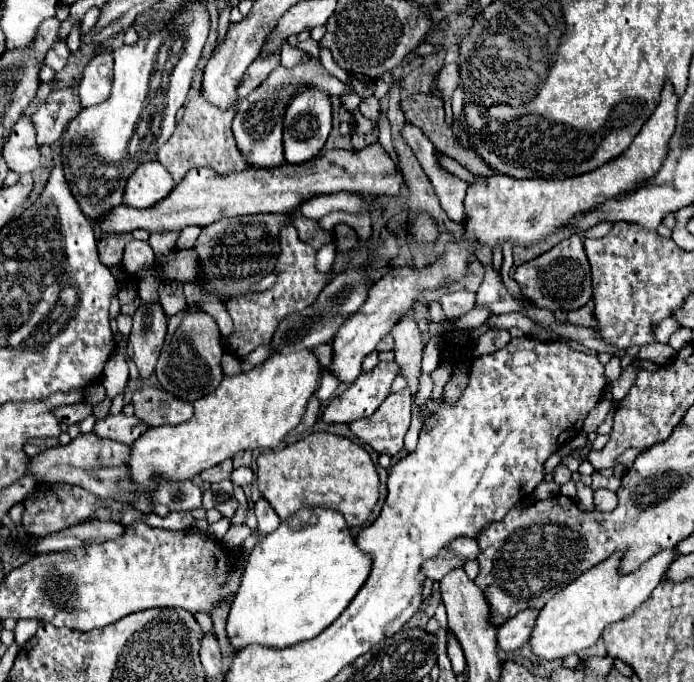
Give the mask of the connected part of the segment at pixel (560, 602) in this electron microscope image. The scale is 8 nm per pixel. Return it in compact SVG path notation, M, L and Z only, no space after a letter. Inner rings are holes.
M660 552L626 576L616 576L618 558L608 558L600 566L578 576L576 582L570 582L540 610L528 640L532 654L542 660L560 660L594 646L608 624L626 618L652 594L652 590L666 576L674 556L674 552Z

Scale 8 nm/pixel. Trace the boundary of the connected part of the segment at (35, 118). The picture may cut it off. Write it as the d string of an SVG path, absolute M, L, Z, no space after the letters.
M62 88L54 90L46 104L38 108L36 114L32 114L32 122L36 126L38 144L54 144L62 138L64 128L68 122L82 110L80 94L74 88Z

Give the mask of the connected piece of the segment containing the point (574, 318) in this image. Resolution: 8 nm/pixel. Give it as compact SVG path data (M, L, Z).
M588 302L584 308L570 312L566 322L574 324L574 326L588 326L590 328L590 326L594 326L594 314L592 312L594 312L594 304Z

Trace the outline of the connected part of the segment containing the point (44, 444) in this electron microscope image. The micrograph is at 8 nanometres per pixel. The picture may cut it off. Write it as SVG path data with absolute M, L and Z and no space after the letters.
M36 438L36 440L30 440L26 446L24 446L24 452L28 454L28 456L36 456L36 454L40 454L40 452L44 452L46 448L50 448L50 446L58 446L58 440L56 438Z

